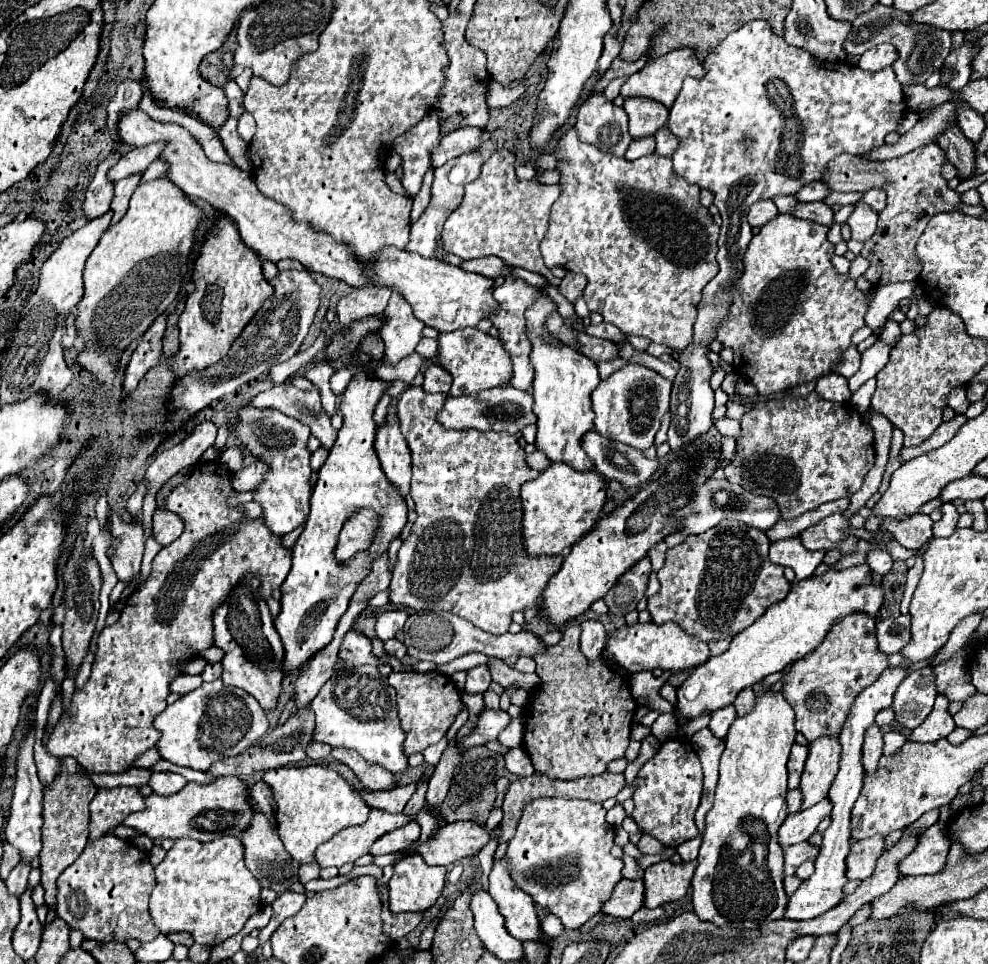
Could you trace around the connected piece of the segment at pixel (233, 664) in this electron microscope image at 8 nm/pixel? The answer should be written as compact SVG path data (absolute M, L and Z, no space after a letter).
M247 577L229 593L227 601L217 609L215 619L215 639L213 643L225 651L223 657L223 675L221 679L227 685L245 689L249 695L253 695L259 705L265 711L271 711L279 703L281 695L281 683L285 677L285 649L279 639L277 629L273 627L273 617L269 613L267 603L257 593L257 579Z

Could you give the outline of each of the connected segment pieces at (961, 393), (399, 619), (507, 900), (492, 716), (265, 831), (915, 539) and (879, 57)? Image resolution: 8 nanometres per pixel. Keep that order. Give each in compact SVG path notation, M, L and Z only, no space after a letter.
M955 387L951 393L949 393L949 397L947 397L947 403L949 403L949 407L955 411L955 413L963 413L967 407L969 407L969 403L967 403L967 397L965 397L965 387Z
M401 609L383 611L383 613L379 615L379 619L377 619L377 625L375 625L375 629L377 629L377 637L383 639L383 641L393 639L395 633L397 633L399 629L403 629L407 617L409 617L409 615L407 615L405 611L401 611Z
M493 855L493 869L489 875L489 895L495 899L495 903L499 905L501 915L505 917L505 927L507 931L521 943L525 941L537 941L541 937L541 929L539 929L539 919L535 913L535 905L533 905L533 897L527 897L523 889L519 889L511 877L511 869L509 869L509 857L501 857L495 859Z
M485 709L485 713L479 717L477 729L461 741L463 749L469 749L473 745L485 745L487 741L497 739L497 735L511 723L511 715L507 711L493 711Z
M255 813L253 825L249 825L249 829L241 835L241 841L245 845L245 863L247 863L249 871L253 873L253 877L263 887L271 887L277 895L291 891L291 885L299 881L299 875L297 875L299 863L285 851L281 839L275 835L275 831L273 831L273 827L265 815Z
M921 513L913 515L907 521L897 521L891 518L883 520L883 528L891 531L893 537L911 551L917 551L927 539L933 537L931 527L933 527L933 521L929 519L929 515L921 515Z
M877 45L871 47L869 51L865 51L859 59L859 67L867 69L867 71L879 71L883 67L893 65L893 61L897 59L897 51L893 49L893 45Z

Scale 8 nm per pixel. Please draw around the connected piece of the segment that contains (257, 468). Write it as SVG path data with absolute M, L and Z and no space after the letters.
M257 461L249 467L243 467L241 471L237 471L233 475L233 485L239 485L239 491L251 491L251 489L257 489L265 475L269 471L269 465L265 461Z

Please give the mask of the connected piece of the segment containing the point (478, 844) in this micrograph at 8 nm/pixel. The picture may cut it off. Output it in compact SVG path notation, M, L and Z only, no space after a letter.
M457 821L445 825L437 837L431 837L425 845L411 847L411 853L421 853L429 865L451 865L463 857L475 857L491 839L497 841L501 825L487 829L477 821Z

